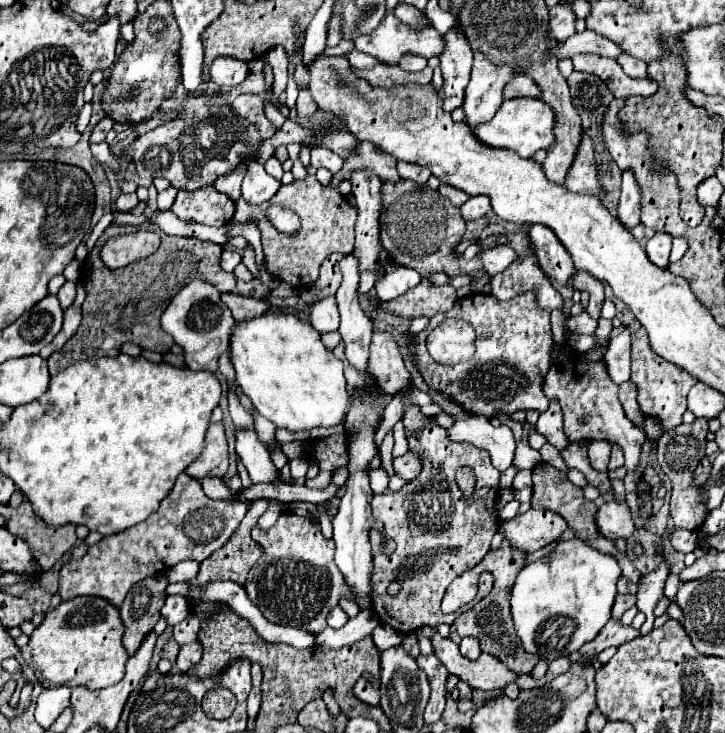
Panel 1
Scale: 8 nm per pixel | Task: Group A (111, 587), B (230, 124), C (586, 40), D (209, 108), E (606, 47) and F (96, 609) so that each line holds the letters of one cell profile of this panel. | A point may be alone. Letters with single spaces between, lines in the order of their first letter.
A
B D
C E
F

